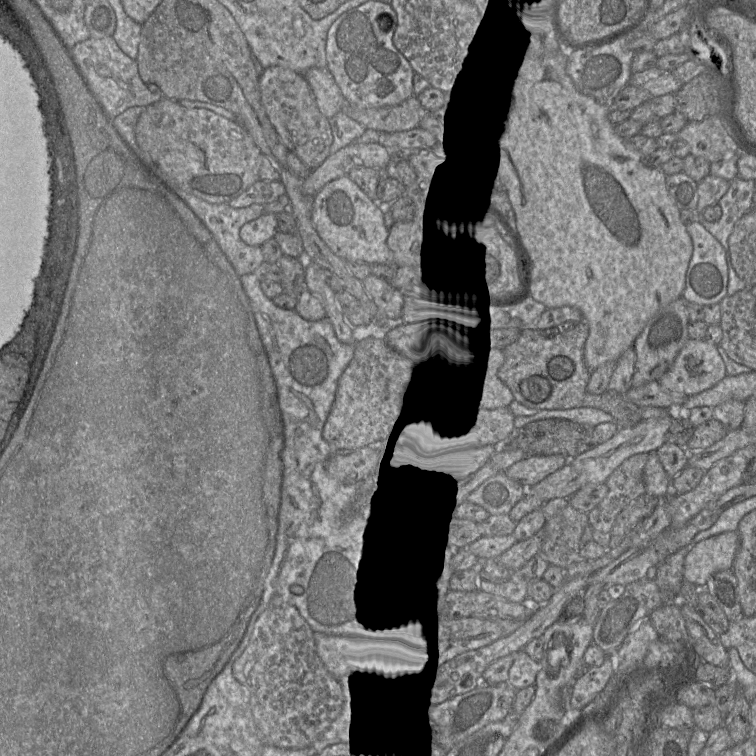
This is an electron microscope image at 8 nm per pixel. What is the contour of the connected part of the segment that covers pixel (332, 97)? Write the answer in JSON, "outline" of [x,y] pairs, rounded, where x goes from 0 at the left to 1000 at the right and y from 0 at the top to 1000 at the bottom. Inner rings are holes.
{"outline":[[[410,90],[401,102],[407,108],[423,148],[438,156],[459,136],[440,99],[430,90]]]}

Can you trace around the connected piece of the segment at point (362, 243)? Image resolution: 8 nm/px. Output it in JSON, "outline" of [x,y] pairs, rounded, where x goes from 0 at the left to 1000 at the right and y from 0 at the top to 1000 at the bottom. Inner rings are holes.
{"outline":[[[460,233],[433,242],[419,254],[413,294],[423,315],[448,341],[485,349],[521,349],[512,324],[515,303],[508,296],[508,274],[489,263]]]}

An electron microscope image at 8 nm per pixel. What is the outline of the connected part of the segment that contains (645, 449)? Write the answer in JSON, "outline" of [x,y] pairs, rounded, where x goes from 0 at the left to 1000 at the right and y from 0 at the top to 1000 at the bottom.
{"outline":[[[889,546],[870,554],[849,556],[837,565],[819,566],[815,574],[802,585],[790,587],[783,594],[754,608],[753,612],[770,632],[770,643],[800,639],[807,627],[832,604],[869,597],[884,582],[884,570],[890,557]]]}

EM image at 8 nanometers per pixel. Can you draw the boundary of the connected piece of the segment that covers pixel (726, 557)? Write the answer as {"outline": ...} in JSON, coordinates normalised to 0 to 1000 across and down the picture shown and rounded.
{"outline":[[[975,702],[958,704],[926,716],[906,737],[905,770],[931,779],[944,758],[968,753],[976,722]]]}

